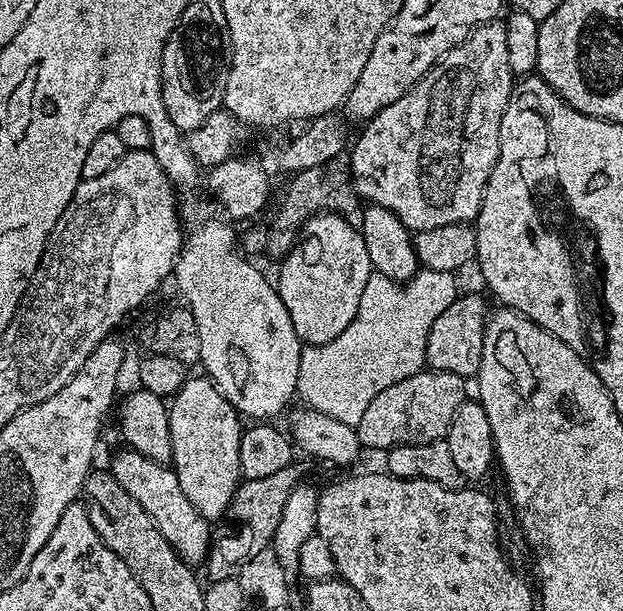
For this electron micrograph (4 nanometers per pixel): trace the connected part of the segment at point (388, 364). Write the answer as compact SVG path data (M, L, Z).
M421 267L416 275L403 282L373 274L366 282L358 312L346 330L342 330L336 338L325 344L301 347L296 387L299 399L304 399L301 401L307 407L338 418L338 422L353 426L362 422L366 406L370 406L370 401L382 390L386 390L386 386L394 386L394 382L402 382L402 378L410 378L425 367L430 326L434 326L434 318L438 318L438 314L442 314L442 310L446 310L446 306L456 300L456 278L453 273L426 267Z

